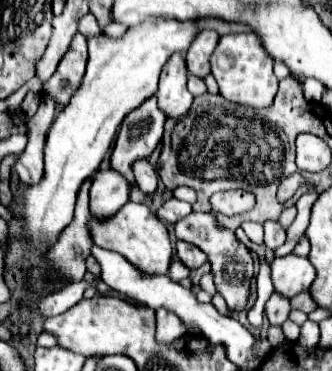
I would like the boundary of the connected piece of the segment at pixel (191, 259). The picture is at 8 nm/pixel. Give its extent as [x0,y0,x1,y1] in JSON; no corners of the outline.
[176,242,206,268]

